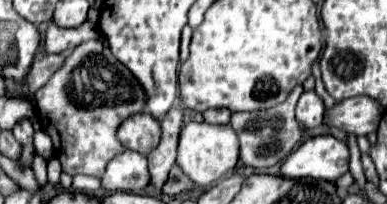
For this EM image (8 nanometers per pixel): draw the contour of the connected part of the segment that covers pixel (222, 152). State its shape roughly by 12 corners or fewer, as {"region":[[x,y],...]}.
{"region":[[189,121],[177,165],[209,187],[237,165],[231,127]]}

